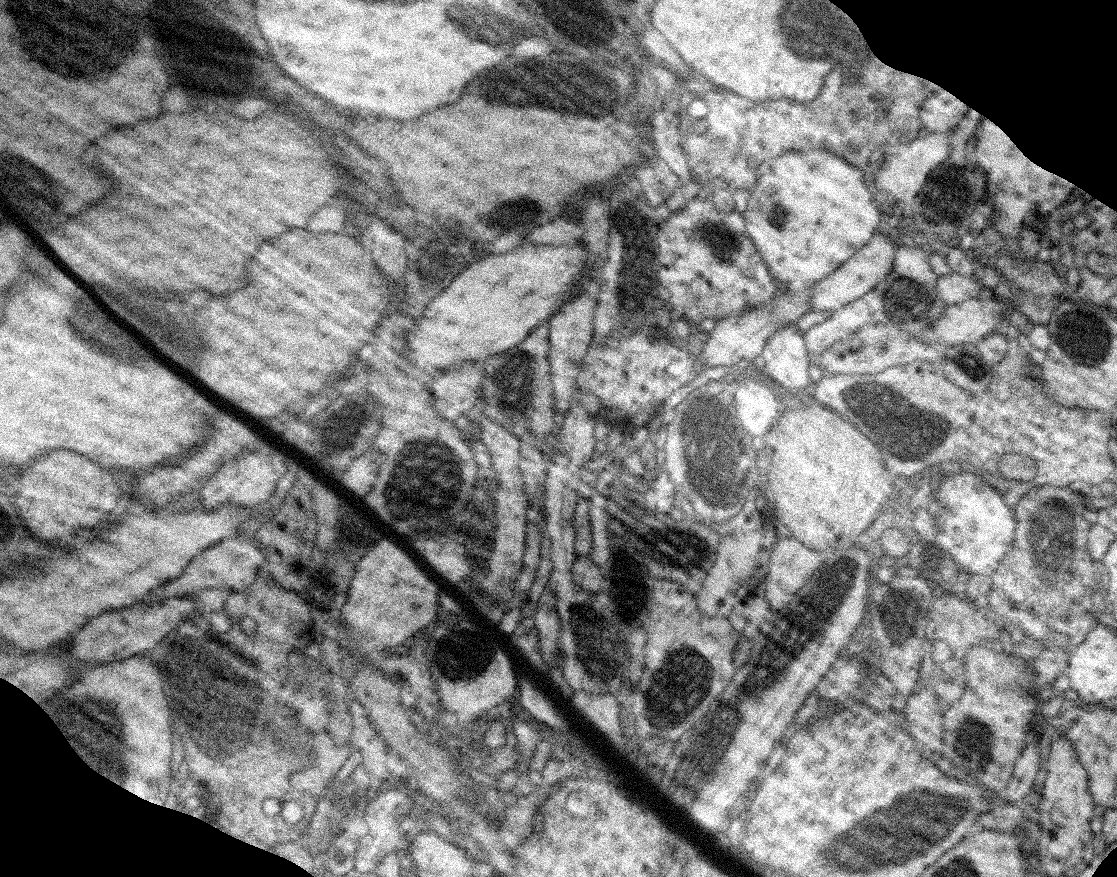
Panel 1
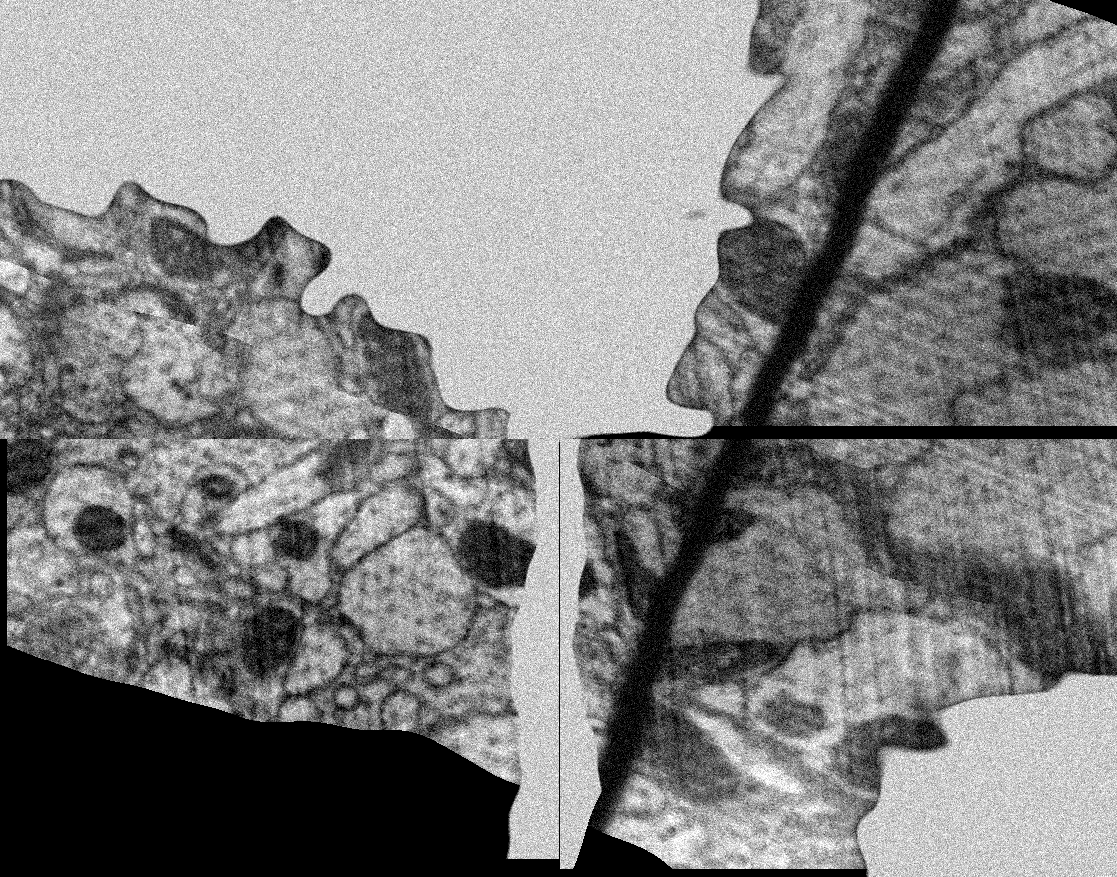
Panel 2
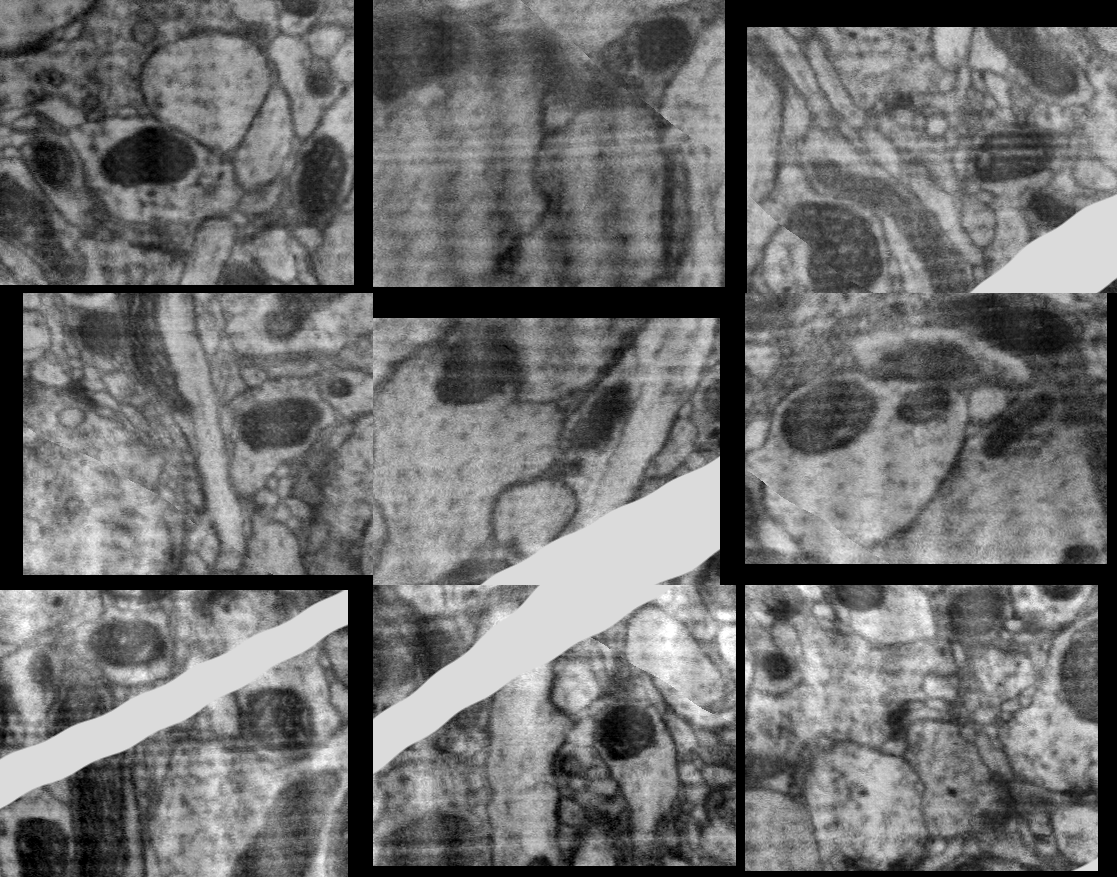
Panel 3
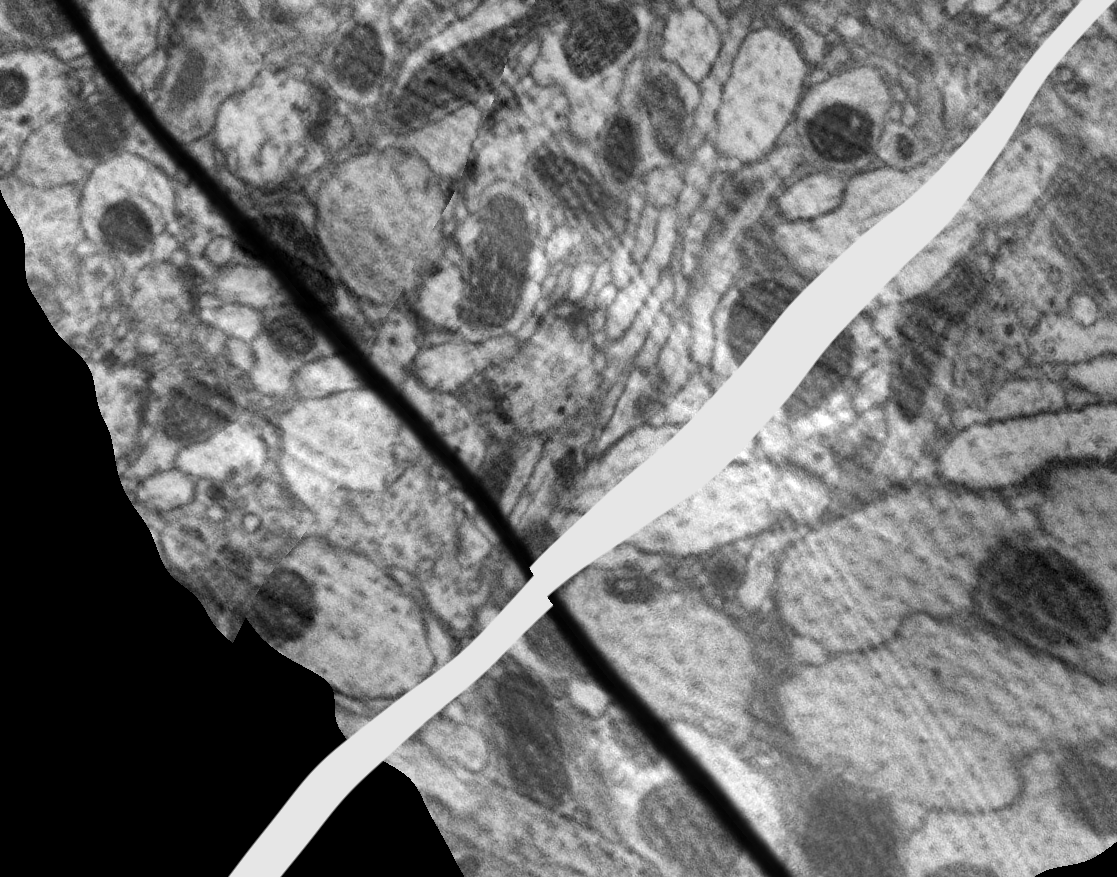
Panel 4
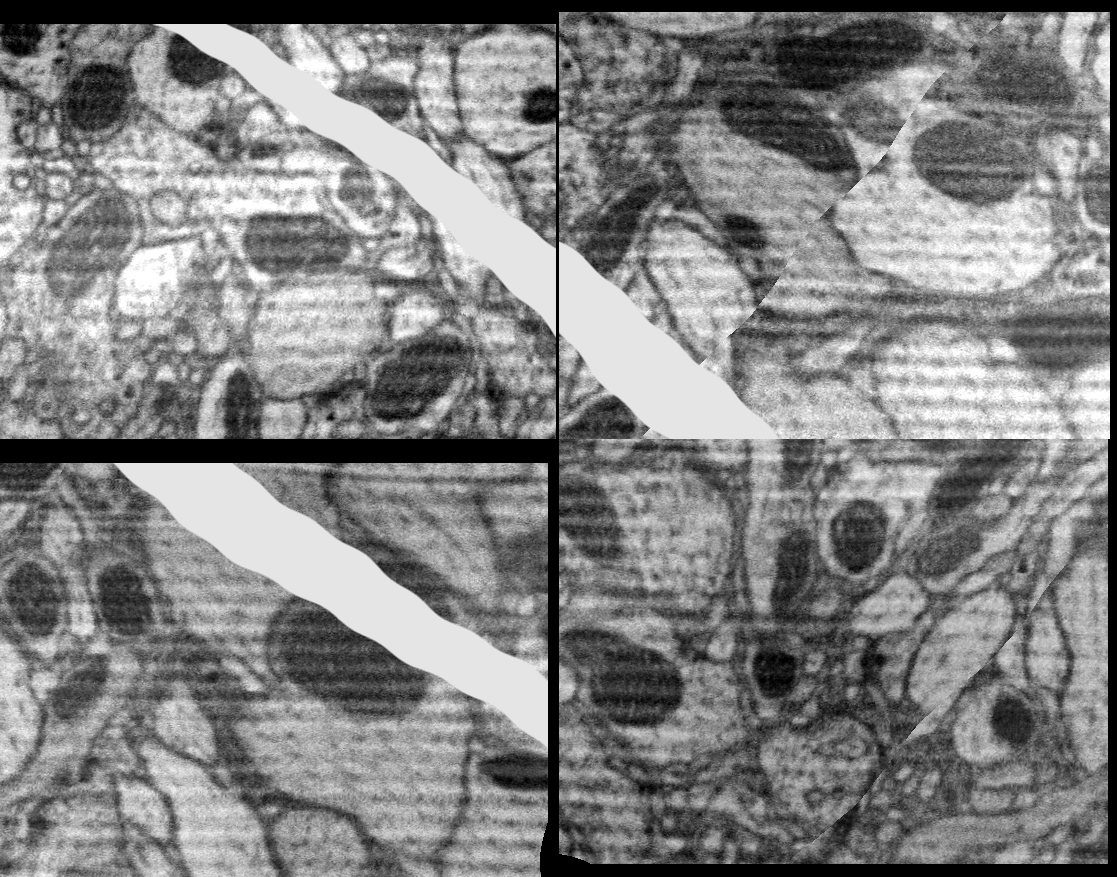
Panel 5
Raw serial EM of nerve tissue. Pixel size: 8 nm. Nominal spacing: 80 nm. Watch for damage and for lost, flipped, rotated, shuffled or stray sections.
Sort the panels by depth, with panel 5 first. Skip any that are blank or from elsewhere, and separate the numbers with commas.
5, 1, 4, 2, 3

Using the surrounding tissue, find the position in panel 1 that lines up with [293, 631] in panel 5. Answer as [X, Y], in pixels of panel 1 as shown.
[200, 350]

